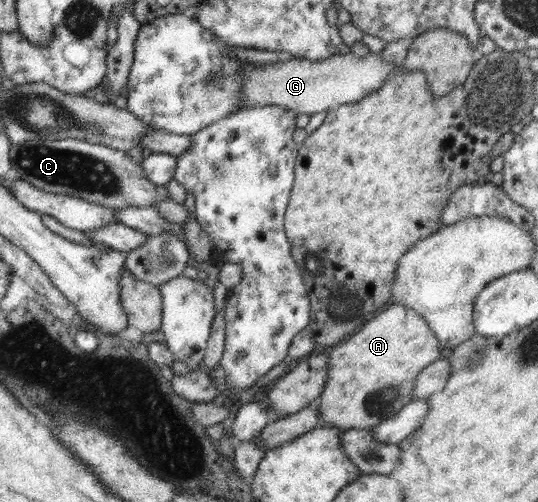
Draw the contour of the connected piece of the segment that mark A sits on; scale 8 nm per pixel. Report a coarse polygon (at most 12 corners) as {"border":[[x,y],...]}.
{"border":[[390,303],[328,354],[320,426],[372,429],[439,340]]}

